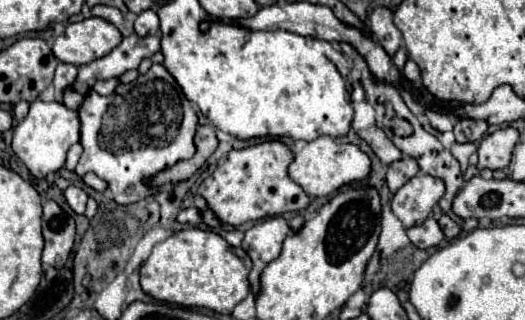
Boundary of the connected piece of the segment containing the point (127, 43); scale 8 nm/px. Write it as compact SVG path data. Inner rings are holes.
M130 34L110 54L90 64L78 66L78 78L74 82L74 88L80 94L88 94L96 80L120 78L126 70L138 68L144 58L150 58L158 50L160 50L160 36L140 38L136 34Z

